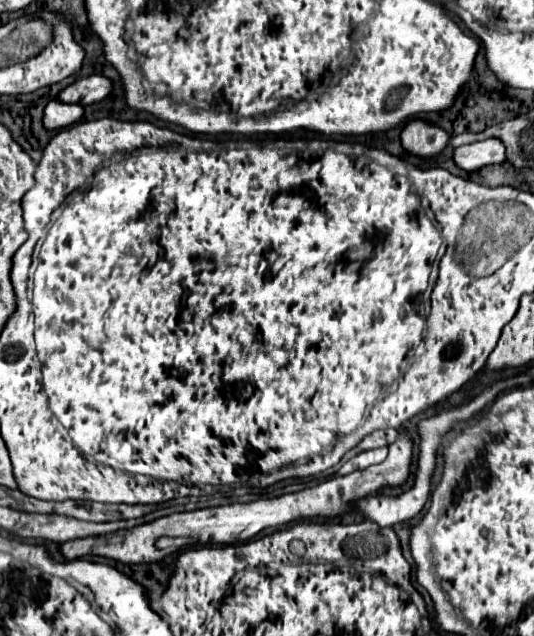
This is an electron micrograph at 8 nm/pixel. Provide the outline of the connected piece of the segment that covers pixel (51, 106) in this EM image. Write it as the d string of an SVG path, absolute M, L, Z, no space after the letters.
M58 99L50 101L44 109L44 127L46 129L64 129L78 123L84 115L84 107L78 103L62 103Z

